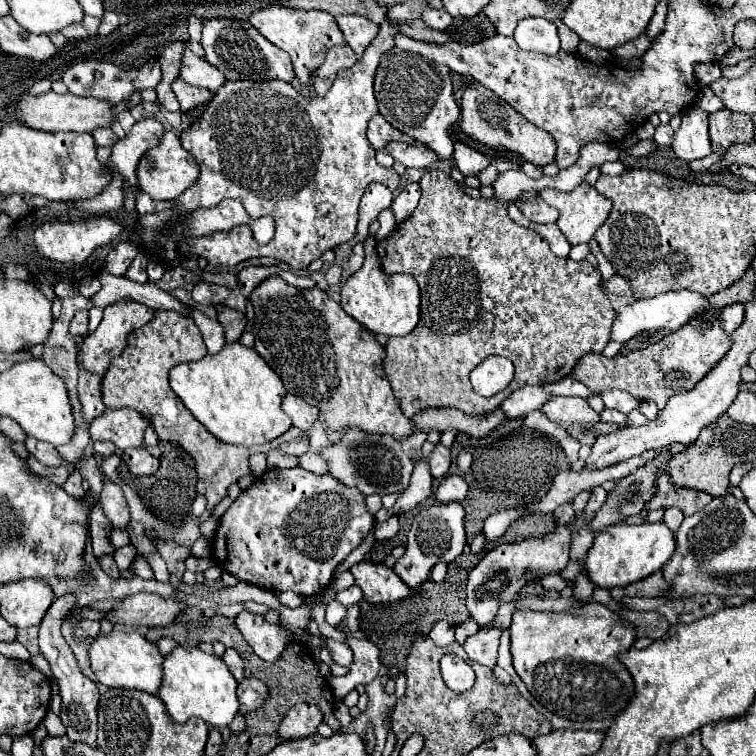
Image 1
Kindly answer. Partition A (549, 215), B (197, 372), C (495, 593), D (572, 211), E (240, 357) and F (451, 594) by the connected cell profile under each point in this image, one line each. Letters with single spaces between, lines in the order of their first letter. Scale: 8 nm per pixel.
A
B E
C
D
F

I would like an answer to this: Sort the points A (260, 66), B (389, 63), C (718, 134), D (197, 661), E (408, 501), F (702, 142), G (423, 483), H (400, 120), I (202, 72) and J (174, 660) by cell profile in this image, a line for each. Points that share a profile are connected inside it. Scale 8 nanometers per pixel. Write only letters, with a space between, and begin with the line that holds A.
A
B H
C
D J
E G
F
I

